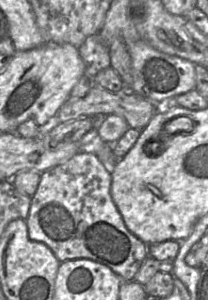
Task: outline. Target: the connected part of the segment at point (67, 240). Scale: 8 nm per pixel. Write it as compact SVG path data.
M81 151L67 162L41 173L25 220L29 239L47 245L60 262L90 259L109 267L123 282L133 281L148 256L149 245L126 228L112 200L110 189L111 174L92 151Z

